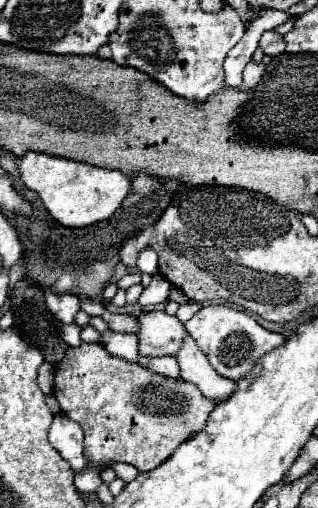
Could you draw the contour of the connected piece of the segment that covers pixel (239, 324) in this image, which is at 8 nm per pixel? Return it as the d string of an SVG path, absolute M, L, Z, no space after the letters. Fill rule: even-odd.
M227 305L203 307L195 317L191 317L185 323L185 329L197 341L199 349L207 355L213 369L219 375L233 381L239 381L241 377L245 377L259 357L263 357L265 353L269 353L271 349L279 347L285 341L281 333L271 333L263 329L251 315L239 309L231 309Z

